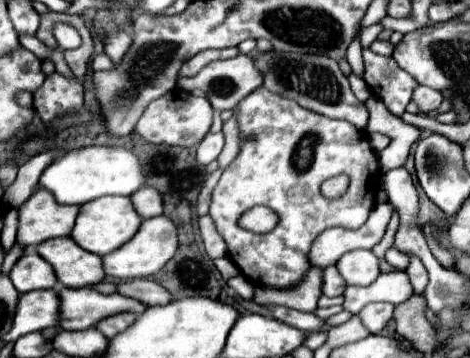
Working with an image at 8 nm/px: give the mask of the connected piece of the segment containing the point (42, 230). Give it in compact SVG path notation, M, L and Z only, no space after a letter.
M38 189L30 199L18 207L18 237L16 241L24 247L38 245L52 237L66 237L74 229L78 207L64 207L52 199L50 191Z

